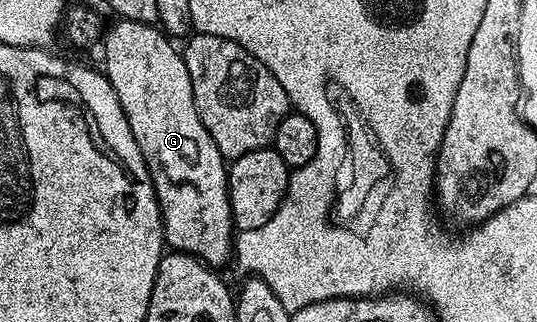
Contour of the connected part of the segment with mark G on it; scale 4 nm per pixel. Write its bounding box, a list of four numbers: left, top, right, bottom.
[104,18,236,268]

